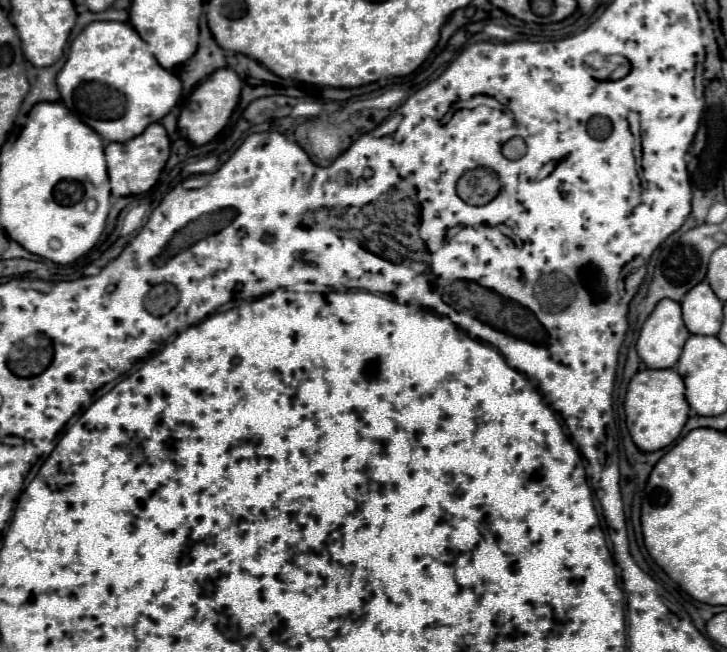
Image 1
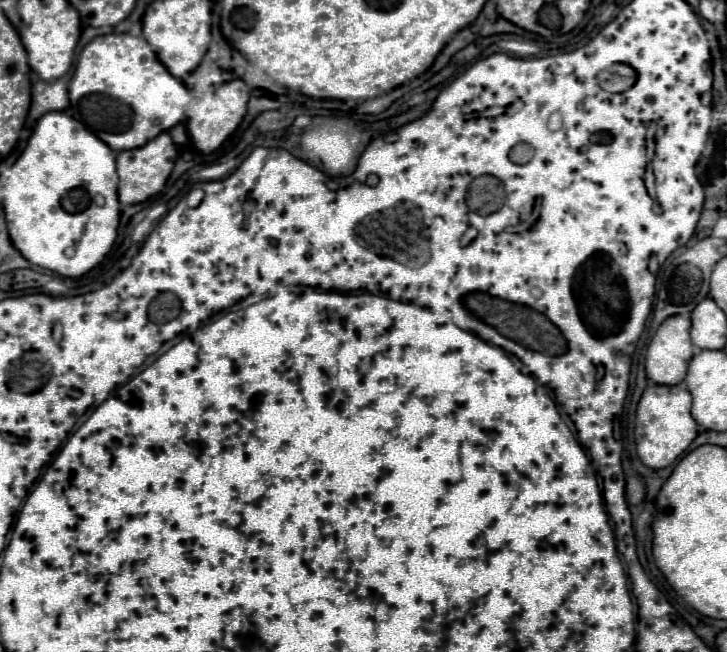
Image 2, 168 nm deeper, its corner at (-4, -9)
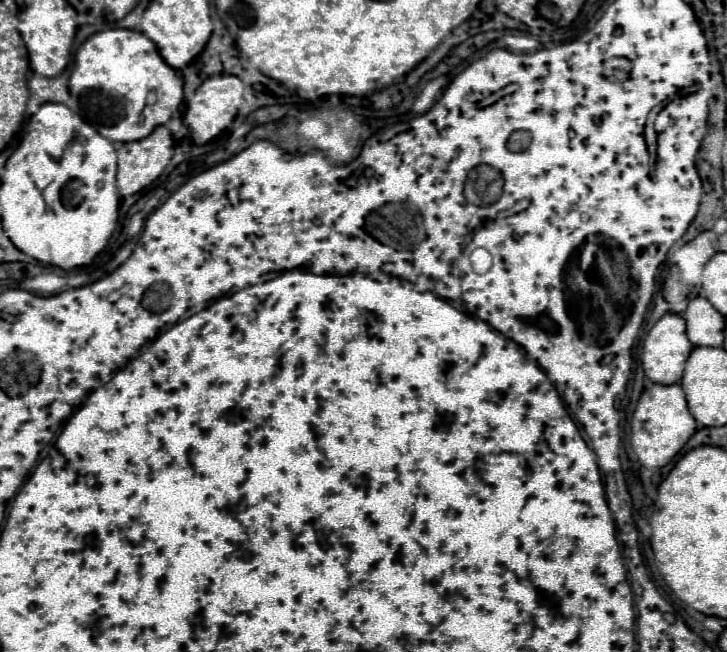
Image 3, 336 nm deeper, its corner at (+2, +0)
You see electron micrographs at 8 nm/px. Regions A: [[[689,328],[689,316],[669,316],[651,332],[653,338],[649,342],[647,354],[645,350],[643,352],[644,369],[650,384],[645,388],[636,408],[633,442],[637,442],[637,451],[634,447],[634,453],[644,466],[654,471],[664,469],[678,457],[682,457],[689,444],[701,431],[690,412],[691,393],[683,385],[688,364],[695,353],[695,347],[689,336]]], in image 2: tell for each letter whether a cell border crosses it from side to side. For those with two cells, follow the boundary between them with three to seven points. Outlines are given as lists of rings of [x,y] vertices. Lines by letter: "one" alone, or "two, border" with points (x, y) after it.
A: two, border (650, 382), (666, 384), (682, 384)

